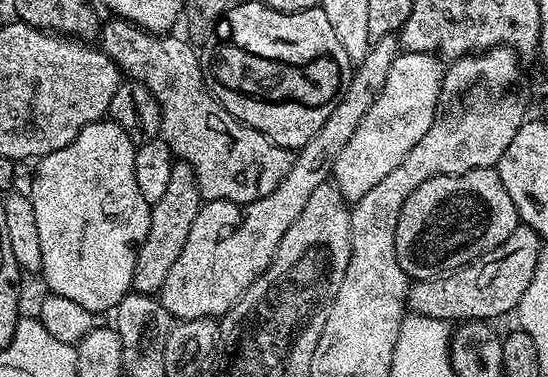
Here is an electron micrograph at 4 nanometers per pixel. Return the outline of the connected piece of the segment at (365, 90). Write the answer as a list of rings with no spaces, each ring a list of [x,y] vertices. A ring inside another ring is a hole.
[[[394,35],[380,37],[380,41],[371,43],[364,61],[360,61],[354,68],[346,86],[346,91],[340,97],[336,109],[332,109],[332,114],[328,116],[328,121],[320,125],[316,137],[308,141],[308,145],[297,148],[292,169],[288,169],[288,177],[280,181],[280,185],[268,197],[260,197],[251,203],[229,203],[223,199],[212,199],[201,204],[196,219],[192,222],[192,229],[188,232],[188,239],[184,244],[184,249],[180,252],[180,257],[172,264],[172,269],[165,278],[160,298],[164,309],[175,320],[183,319],[214,319],[226,314],[236,305],[236,301],[268,269],[276,249],[280,245],[280,237],[300,217],[300,209],[304,209],[304,201],[312,197],[312,189],[316,189],[320,184],[327,182],[331,174],[334,161],[338,158],[340,149],[348,143],[348,137],[356,131],[356,125],[368,113],[372,107],[372,101],[378,95],[380,89],[384,89],[384,81],[388,79],[388,69],[392,69],[394,56],[399,54],[400,44]]]

